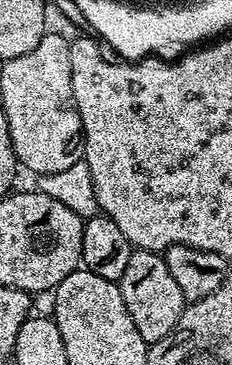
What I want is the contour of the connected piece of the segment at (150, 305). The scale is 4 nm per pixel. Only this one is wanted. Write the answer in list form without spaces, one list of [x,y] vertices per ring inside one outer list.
[[[133,250],[119,284],[122,301],[126,301],[126,309],[130,312],[142,341],[151,345],[162,341],[162,337],[171,335],[174,325],[178,325],[178,317],[182,317],[186,300],[182,289],[178,289],[170,274],[170,269],[166,269],[166,261],[161,252]]]

